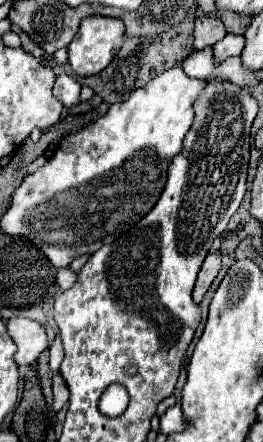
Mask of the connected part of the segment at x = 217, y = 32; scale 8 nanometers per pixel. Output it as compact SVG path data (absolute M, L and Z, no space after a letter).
M199 16L195 20L195 48L213 46L225 36L225 26L217 16Z

